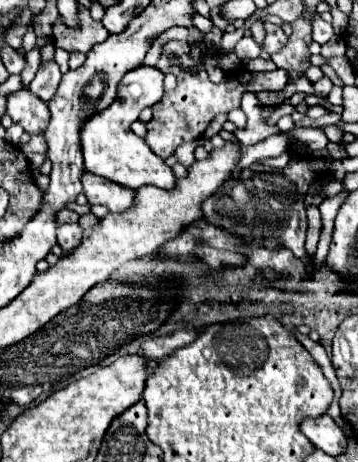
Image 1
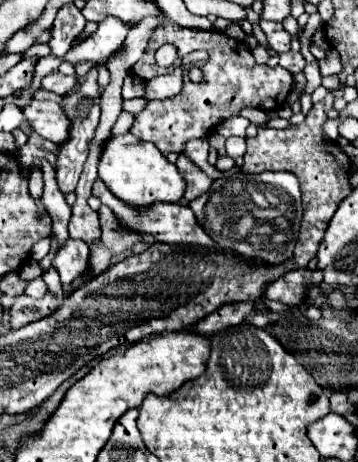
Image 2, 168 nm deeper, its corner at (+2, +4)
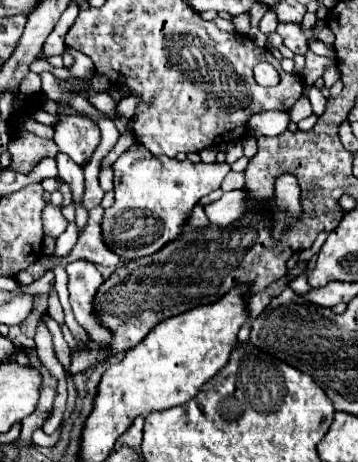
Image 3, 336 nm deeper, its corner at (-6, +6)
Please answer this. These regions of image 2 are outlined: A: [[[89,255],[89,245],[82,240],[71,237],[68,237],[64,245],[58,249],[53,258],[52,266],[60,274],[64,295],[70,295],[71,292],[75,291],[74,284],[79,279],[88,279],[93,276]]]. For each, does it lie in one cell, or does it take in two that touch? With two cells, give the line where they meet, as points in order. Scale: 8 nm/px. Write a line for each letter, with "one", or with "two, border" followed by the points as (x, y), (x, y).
A: one

